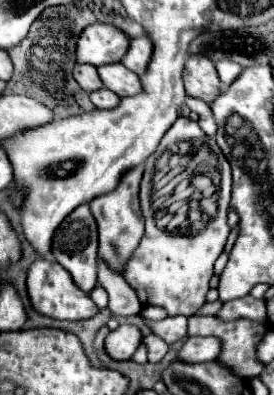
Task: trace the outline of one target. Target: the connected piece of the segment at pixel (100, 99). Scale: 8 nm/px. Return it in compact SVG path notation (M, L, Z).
M101 88L101 90L95 90L89 94L91 102L97 106L97 108L115 108L119 104L119 96L107 88Z

